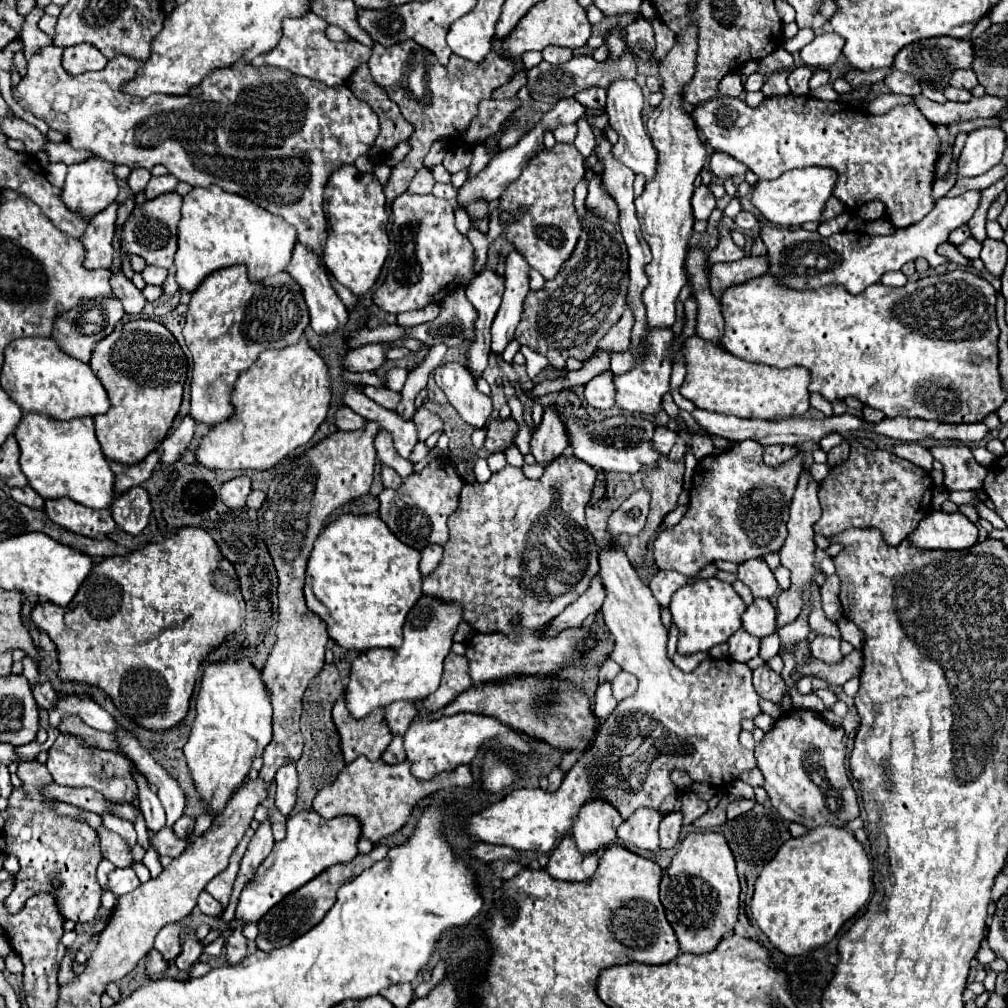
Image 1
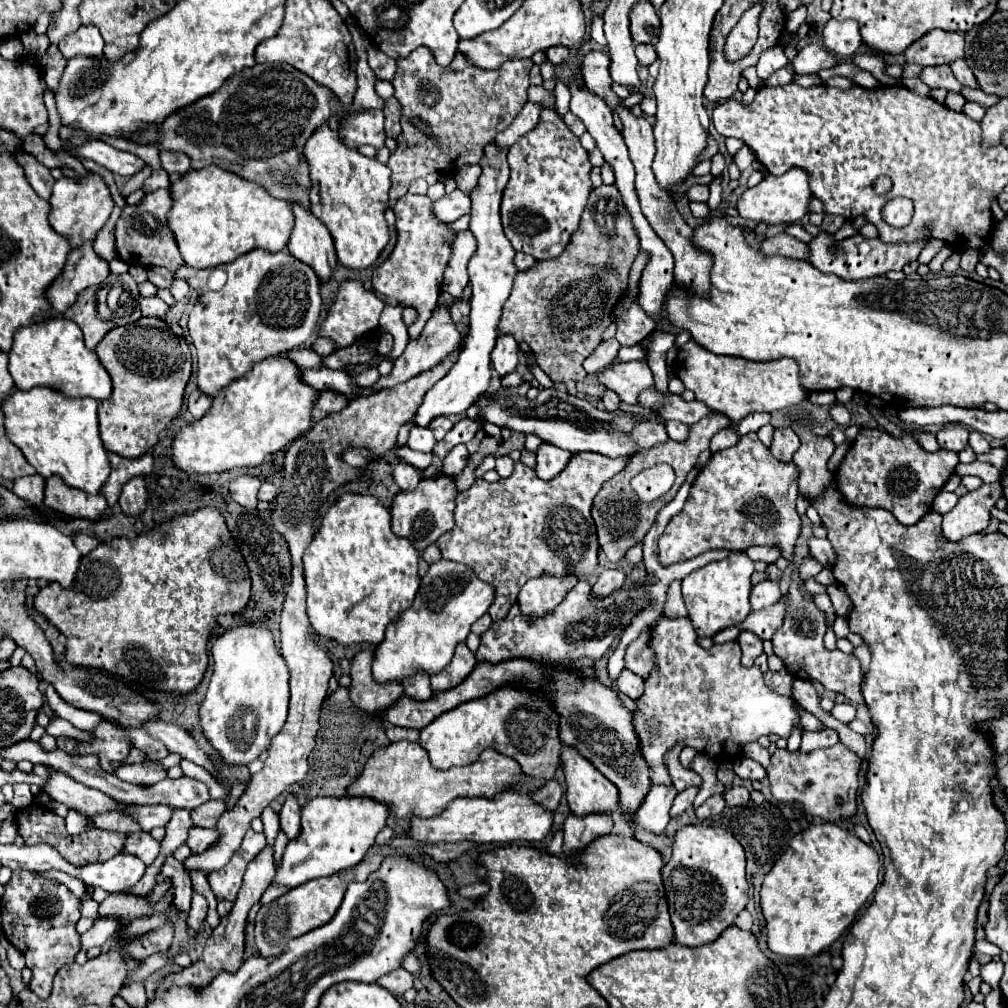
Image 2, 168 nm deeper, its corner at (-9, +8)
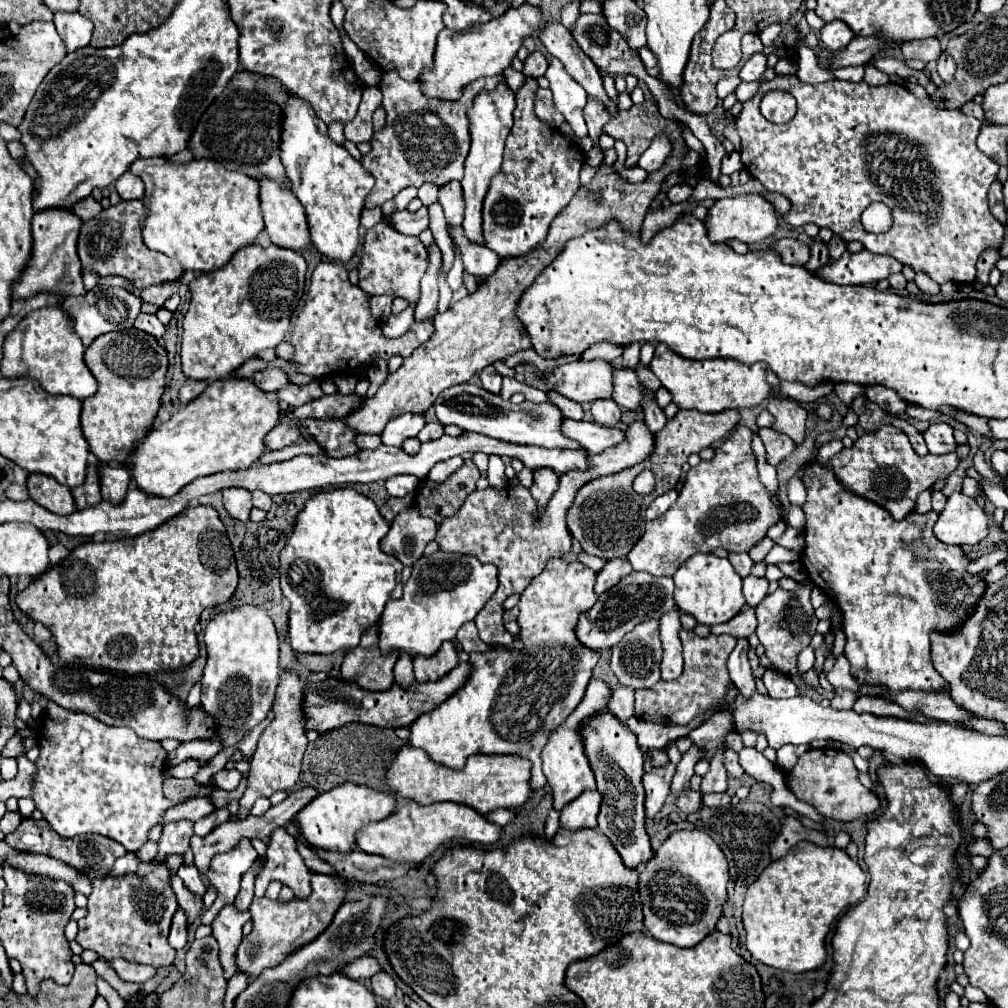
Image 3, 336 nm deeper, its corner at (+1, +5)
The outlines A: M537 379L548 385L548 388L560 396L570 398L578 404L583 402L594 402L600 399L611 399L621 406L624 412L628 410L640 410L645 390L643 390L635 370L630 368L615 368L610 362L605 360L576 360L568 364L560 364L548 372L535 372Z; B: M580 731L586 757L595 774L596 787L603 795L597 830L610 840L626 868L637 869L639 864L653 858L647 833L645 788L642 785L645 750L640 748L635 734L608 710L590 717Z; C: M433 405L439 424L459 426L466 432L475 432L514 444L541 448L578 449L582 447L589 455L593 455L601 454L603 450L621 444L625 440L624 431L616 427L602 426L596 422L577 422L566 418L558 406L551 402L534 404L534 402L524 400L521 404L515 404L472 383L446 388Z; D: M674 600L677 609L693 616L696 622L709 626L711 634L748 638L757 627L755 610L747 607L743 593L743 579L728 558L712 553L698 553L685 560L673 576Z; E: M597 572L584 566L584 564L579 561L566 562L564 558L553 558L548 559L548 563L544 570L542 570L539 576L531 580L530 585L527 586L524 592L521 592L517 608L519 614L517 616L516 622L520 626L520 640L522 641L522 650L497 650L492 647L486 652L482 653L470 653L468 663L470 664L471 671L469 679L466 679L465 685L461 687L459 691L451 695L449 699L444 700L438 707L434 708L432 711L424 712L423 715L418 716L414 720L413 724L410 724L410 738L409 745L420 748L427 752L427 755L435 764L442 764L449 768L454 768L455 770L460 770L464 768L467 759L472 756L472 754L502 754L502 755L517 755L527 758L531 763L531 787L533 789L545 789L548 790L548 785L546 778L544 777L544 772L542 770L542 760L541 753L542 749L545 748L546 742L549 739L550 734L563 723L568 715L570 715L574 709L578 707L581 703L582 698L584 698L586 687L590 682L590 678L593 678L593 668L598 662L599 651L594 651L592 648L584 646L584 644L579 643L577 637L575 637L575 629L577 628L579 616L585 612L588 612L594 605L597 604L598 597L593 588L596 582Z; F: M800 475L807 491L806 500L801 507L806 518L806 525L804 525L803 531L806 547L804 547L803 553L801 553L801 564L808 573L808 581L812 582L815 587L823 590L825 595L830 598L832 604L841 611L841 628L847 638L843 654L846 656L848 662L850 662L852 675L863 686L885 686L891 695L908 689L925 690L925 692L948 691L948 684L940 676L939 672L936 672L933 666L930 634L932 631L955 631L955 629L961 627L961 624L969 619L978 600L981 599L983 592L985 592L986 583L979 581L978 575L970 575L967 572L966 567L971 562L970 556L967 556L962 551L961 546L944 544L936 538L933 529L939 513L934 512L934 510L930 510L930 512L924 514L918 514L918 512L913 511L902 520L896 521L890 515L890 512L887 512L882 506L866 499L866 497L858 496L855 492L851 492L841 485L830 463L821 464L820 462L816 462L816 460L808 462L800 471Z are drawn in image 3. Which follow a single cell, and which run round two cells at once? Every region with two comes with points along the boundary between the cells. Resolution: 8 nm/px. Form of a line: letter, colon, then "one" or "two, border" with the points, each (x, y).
A: two, border (615, 368), (612, 373), (611, 398)
B: one
C: two, border (565, 417), (561, 421), (560, 431), (581, 446)
D: two, border (746, 607), (743, 607), (726, 621), (709, 627)
E: one
F: one

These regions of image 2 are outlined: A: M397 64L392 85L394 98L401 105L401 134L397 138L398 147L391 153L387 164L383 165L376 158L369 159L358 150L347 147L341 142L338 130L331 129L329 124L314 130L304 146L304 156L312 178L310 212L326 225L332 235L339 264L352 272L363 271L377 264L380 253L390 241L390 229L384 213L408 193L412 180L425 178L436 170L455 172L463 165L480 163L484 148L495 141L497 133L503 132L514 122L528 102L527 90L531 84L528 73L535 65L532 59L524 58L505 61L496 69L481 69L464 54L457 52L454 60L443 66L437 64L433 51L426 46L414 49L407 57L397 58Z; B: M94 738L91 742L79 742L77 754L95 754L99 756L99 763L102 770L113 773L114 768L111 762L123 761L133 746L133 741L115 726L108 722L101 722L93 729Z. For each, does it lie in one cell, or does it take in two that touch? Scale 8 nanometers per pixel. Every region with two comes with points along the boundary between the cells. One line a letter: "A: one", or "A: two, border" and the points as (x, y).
A: two, border (387, 164), (390, 170), (389, 206)
B: one

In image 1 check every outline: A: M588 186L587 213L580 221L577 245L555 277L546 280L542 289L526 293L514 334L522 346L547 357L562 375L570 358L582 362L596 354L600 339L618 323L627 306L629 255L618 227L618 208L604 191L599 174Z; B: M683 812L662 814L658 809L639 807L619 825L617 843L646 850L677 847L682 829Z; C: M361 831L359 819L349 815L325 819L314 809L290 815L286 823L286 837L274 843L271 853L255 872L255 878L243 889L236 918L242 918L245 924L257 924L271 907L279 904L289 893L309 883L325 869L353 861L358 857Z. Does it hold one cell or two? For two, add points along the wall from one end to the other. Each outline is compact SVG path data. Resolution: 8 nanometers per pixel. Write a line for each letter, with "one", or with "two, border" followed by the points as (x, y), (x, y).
A: two, border (587, 208), (595, 211), (606, 220), (617, 224)
B: two, border (663, 815), (657, 829), (660, 847)
C: one

